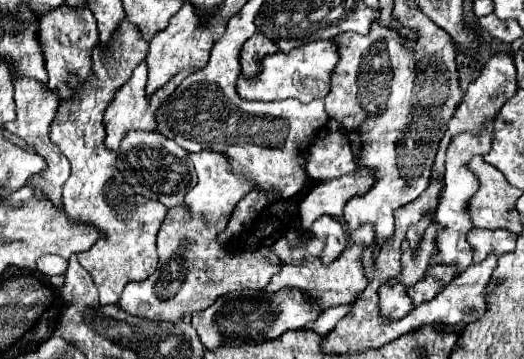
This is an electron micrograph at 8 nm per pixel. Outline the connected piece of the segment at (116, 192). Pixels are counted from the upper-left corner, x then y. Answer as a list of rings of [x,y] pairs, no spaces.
[[[125,18],[115,28],[115,36],[111,36],[107,46],[97,44],[93,48],[93,74],[87,82],[75,82],[75,78],[71,78],[71,90],[75,90],[75,94],[59,102],[57,114],[49,126],[51,142],[59,146],[71,164],[71,176],[63,186],[67,216],[71,220],[91,222],[105,232],[105,238],[99,238],[87,252],[79,254],[79,264],[89,270],[99,288],[101,304],[115,304],[127,282],[145,280],[157,270],[155,236],[167,214],[167,208],[161,202],[151,202],[149,198],[135,194],[115,168],[115,152],[103,146],[105,108],[115,90],[129,80],[131,70],[145,58],[145,54],[147,42],[139,38],[139,28],[131,26]]]

